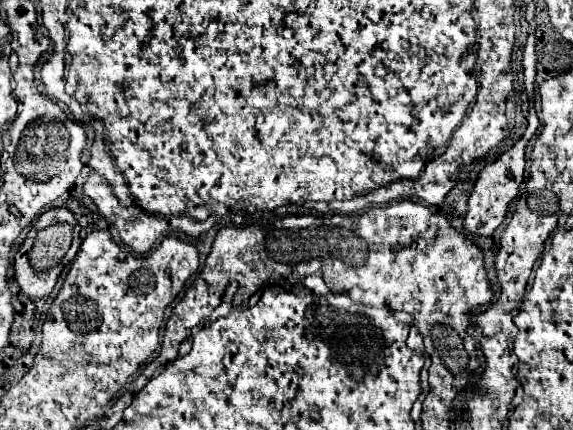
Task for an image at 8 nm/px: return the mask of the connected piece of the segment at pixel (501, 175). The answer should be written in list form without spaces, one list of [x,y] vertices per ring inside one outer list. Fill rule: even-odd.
[[[533,94],[533,110],[529,114],[529,124],[527,125],[527,130],[525,130],[527,134],[523,134],[521,140],[511,150],[507,150],[495,162],[487,164],[483,168],[483,172],[479,174],[479,180],[477,180],[477,184],[473,188],[471,198],[469,198],[469,212],[465,216],[465,230],[471,236],[491,236],[499,228],[499,224],[503,222],[505,214],[509,212],[509,204],[513,202],[513,198],[519,192],[519,186],[521,186],[521,182],[525,178],[525,146],[527,146],[527,143],[534,136],[540,125],[534,109],[534,97],[535,94]]]

